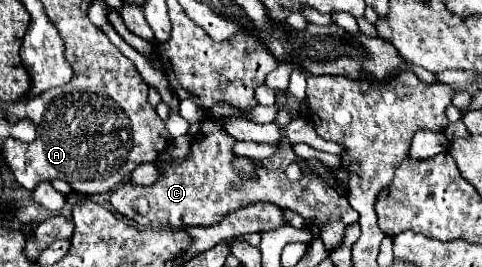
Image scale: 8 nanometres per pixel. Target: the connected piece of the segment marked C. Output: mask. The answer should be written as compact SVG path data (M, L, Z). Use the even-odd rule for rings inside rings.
M205 119L197 137L191 141L189 159L161 163L161 167L157 167L159 179L153 185L141 187L129 181L121 183L121 187L111 193L111 207L141 227L211 227L237 209L265 201L279 205L281 209L291 209L303 219L309 219L315 227L321 229L319 237L323 239L325 247L337 249L343 241L345 227L359 219L349 201L339 195L337 189L325 187L325 183L321 183L321 179L317 179L315 175L303 175L295 183L287 181L285 167L291 161L297 161L297 155L291 151L289 139L281 139L273 145L273 157L249 159L255 171L253 179L239 175L233 167L233 161L237 159L237 155L233 153L235 143L237 139L225 131L223 121Z

